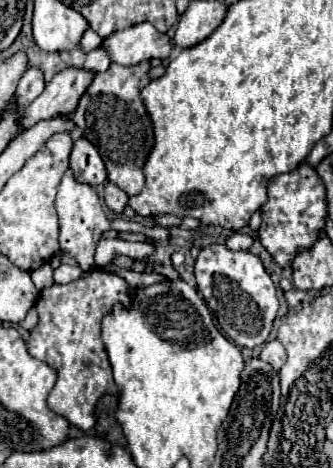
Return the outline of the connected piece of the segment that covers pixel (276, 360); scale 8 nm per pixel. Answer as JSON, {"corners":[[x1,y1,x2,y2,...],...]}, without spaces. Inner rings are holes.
{"corners":[[270,341,270,343,266,343,262,347,260,359,270,363,278,371,284,365,284,361,286,361,286,349,284,349,284,345,280,341]]}

